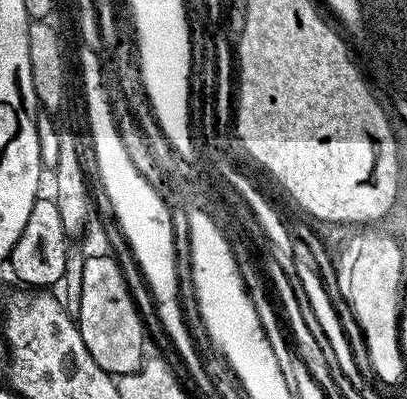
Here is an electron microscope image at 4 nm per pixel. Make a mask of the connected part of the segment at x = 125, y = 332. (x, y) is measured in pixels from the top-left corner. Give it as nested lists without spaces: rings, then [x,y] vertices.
[[[102,253],[93,256],[91,254],[84,260],[81,308],[77,325],[81,332],[81,340],[85,340],[85,348],[89,348],[89,356],[97,360],[97,364],[106,374],[118,376],[133,372],[143,365],[145,335],[141,316],[137,316],[137,308],[121,276],[121,268],[117,268],[115,259],[110,253]]]

